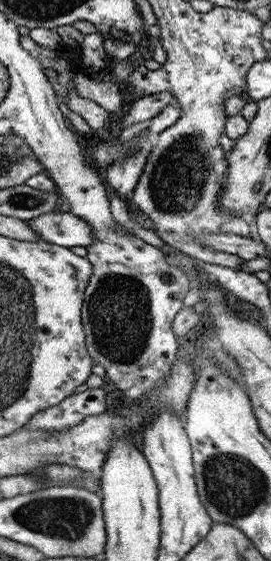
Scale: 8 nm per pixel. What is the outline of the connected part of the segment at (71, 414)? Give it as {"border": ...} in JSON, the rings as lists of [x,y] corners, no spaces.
{"border":[[[103,384],[97,388],[88,388],[83,393],[65,397],[60,403],[39,411],[22,429],[29,430],[65,430],[77,425],[85,417],[103,413],[106,391]]]}

